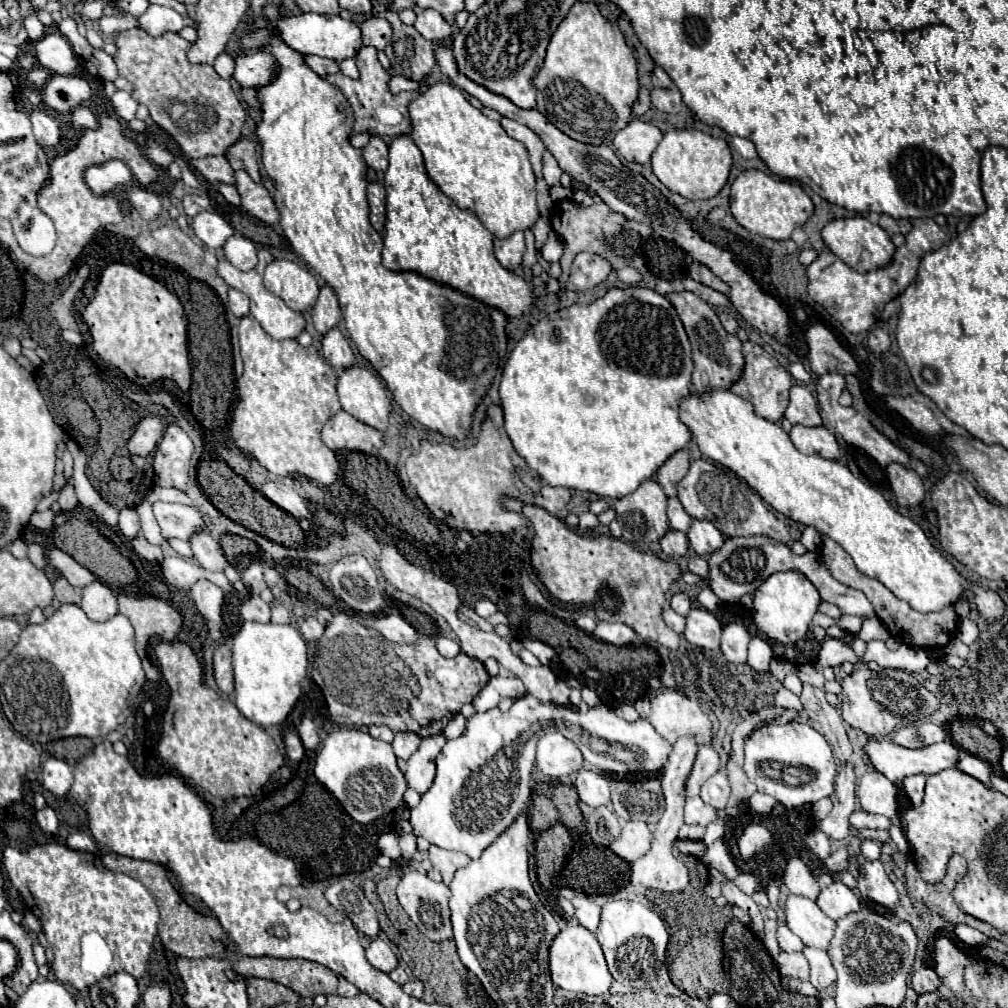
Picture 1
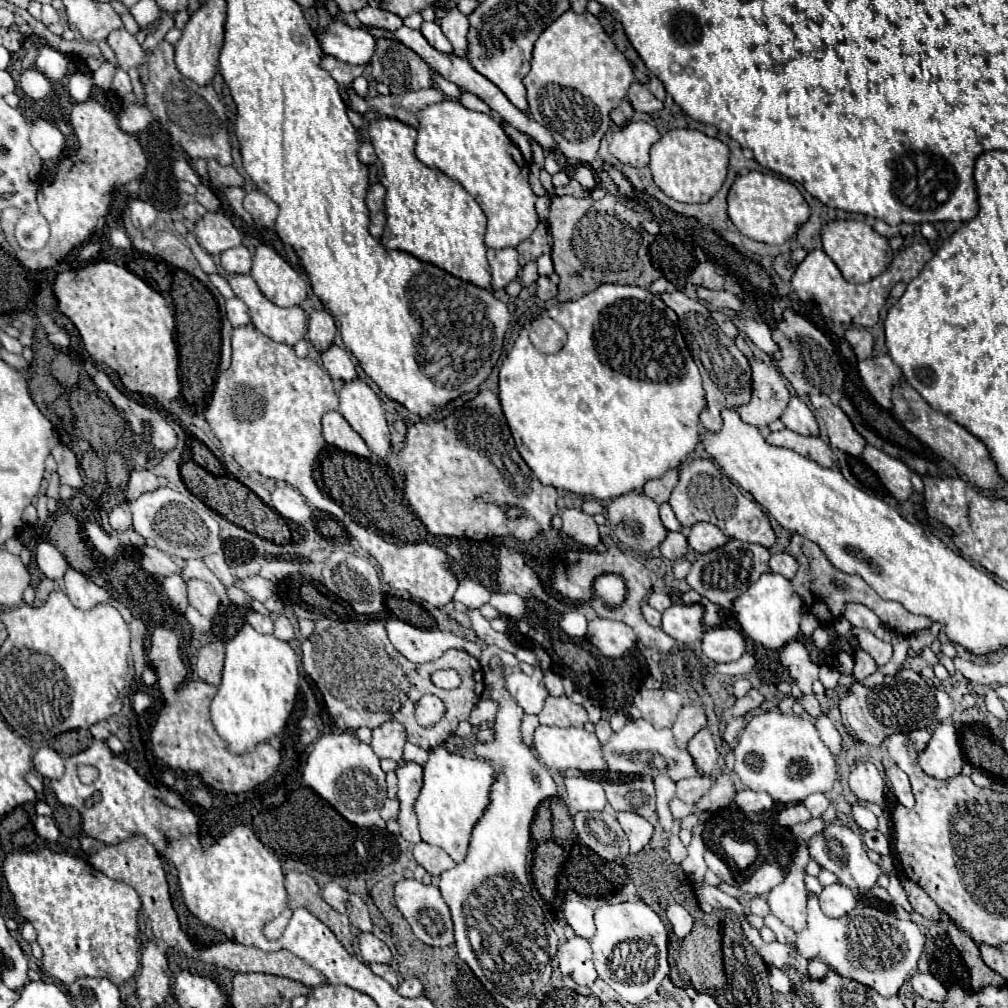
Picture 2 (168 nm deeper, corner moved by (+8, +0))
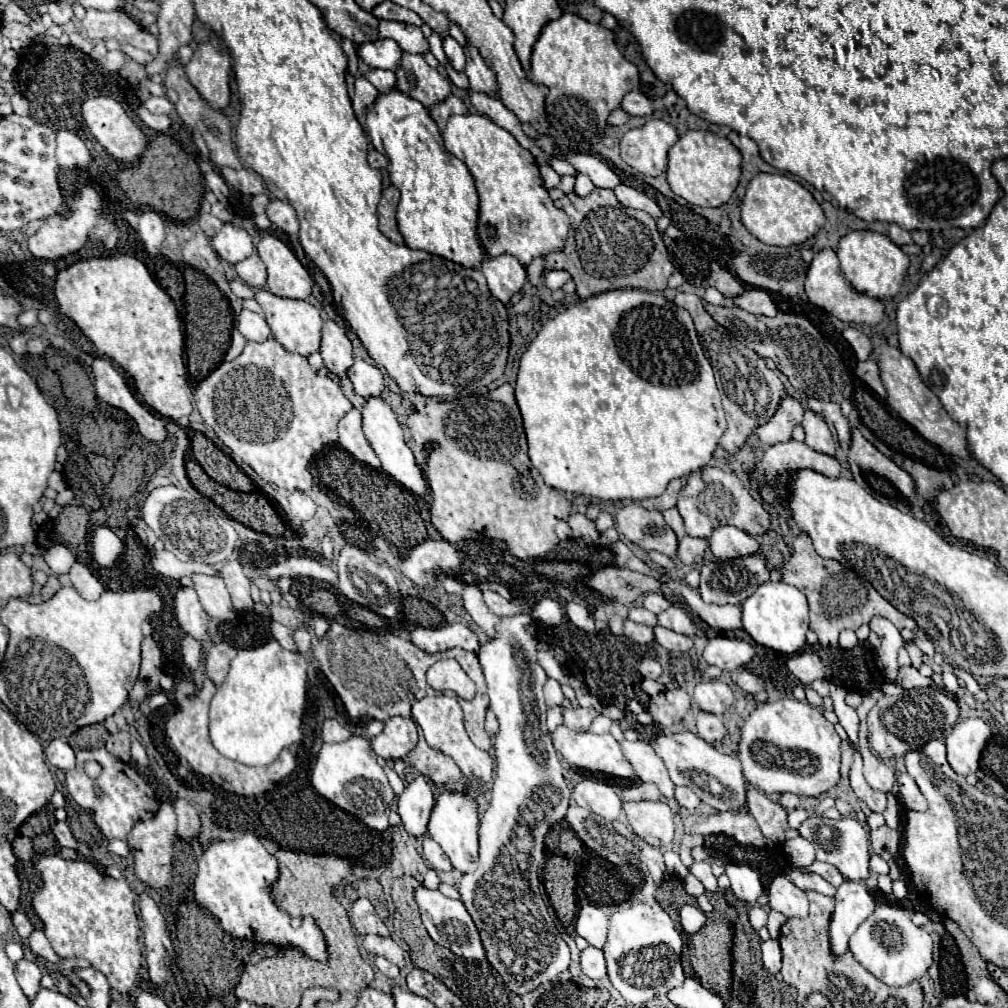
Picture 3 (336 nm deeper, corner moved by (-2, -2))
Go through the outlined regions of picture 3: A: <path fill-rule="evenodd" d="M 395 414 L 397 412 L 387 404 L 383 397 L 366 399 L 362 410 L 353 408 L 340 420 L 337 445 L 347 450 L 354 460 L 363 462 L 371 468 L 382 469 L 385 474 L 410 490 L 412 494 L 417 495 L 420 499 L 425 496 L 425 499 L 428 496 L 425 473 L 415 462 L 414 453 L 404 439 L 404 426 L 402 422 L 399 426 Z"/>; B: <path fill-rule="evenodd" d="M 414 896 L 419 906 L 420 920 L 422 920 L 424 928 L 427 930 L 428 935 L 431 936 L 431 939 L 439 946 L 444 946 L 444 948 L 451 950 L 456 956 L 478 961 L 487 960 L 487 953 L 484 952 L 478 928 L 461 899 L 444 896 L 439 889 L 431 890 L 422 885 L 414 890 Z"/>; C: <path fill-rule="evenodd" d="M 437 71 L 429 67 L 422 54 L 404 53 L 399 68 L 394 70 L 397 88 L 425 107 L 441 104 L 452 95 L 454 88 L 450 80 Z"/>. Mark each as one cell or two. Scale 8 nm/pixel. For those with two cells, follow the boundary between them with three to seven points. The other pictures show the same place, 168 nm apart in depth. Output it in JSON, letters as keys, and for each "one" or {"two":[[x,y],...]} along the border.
{"A":{"two":[[360,410],[363,434],[378,457],[382,468]]},"B":"one","C":"one"}

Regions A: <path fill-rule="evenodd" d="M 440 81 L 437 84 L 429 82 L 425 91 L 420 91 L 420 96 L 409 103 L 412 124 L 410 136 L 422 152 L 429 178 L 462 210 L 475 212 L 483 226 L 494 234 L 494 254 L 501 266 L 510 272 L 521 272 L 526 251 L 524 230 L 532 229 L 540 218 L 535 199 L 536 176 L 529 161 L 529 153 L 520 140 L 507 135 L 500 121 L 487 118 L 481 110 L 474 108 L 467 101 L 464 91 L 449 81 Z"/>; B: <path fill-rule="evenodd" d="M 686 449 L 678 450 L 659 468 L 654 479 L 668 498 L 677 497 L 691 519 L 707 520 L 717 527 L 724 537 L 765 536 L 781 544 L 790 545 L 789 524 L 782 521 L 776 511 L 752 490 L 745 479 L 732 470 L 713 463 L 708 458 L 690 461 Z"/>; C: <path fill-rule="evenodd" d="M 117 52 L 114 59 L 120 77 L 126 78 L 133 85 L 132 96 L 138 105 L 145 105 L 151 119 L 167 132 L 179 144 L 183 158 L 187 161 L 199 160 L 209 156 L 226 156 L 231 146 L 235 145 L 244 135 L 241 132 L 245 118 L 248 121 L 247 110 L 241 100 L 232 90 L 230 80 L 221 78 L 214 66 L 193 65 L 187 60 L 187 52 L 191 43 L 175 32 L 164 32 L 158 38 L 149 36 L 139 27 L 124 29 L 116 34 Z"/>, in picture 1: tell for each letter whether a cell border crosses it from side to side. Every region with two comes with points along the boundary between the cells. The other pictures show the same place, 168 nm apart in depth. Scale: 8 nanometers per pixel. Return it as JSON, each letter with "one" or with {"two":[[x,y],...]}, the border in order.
{"A":{"two":[[523,231],[518,230],[507,237],[494,238]]},"B":{"two":[[690,461],[686,474],[676,486],[676,496]]},"C":"one"}

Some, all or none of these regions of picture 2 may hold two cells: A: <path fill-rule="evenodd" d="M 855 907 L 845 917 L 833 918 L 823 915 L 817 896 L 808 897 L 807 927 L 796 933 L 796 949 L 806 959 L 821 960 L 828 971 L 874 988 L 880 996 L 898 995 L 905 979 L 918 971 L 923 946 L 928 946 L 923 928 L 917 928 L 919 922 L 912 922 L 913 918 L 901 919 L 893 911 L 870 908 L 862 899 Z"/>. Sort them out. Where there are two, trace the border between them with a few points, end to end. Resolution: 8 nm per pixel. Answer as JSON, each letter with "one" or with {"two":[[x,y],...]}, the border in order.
{"A":"one"}

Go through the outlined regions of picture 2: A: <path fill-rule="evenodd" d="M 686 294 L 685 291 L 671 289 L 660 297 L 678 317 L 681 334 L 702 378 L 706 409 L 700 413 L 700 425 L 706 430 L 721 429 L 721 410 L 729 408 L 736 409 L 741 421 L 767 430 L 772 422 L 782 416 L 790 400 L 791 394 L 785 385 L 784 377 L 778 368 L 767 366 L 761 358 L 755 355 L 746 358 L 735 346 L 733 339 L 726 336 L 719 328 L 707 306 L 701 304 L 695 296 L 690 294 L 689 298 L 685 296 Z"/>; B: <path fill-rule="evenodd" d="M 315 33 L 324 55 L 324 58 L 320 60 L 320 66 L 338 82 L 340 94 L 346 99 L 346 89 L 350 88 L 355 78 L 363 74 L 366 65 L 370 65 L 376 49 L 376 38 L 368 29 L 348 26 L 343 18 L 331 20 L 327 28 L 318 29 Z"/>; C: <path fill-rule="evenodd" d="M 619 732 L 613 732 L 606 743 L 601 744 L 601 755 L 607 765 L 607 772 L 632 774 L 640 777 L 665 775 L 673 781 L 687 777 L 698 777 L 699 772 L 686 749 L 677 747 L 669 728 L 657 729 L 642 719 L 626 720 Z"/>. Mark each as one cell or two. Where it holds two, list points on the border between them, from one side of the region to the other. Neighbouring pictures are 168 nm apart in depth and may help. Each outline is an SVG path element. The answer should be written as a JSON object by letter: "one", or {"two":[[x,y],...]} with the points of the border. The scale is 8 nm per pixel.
{"A":{"two":[[748,359],[751,372],[750,396],[746,402],[741,403],[736,409]]},"B":{"two":[[324,56],[331,55],[346,63],[363,63],[365,65]]},"C":"one"}

